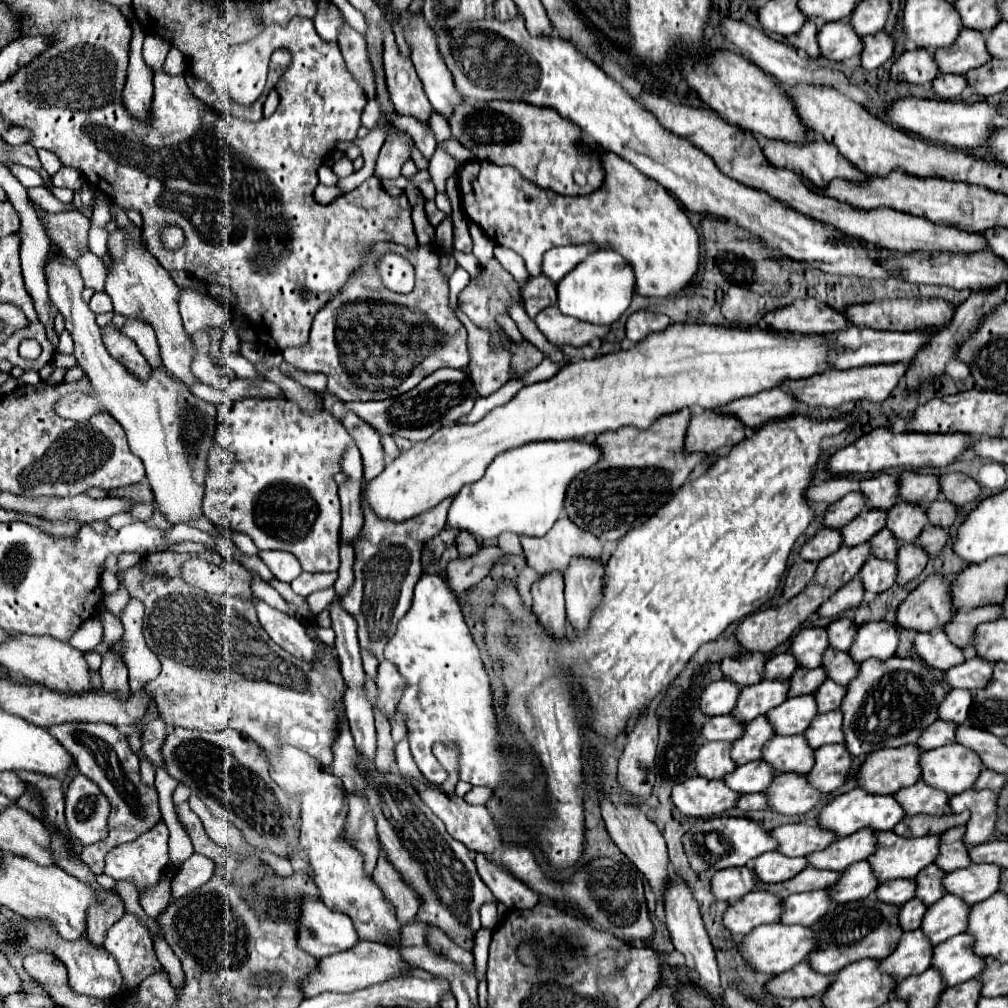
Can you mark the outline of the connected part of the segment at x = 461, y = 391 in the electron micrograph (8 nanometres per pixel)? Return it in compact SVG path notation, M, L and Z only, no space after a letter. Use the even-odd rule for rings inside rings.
M439 369L439 373L431 373L431 377L425 377L413 391L403 393L395 399L385 401L367 401L367 403L345 403L351 411L355 411L359 417L363 417L371 427L375 427L379 433L399 433L401 437L417 443L431 437L437 429L457 423L459 417L467 415L475 401L479 399L479 393L475 391L471 379L465 375L465 371L459 369Z

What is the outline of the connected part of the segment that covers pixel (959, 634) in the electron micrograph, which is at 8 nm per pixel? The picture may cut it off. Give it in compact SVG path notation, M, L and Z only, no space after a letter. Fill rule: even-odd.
M987 605L987 607L977 607L967 613L957 611L953 621L945 625L945 633L949 635L951 643L959 645L961 649L973 649L975 643L975 629L985 623L985 621L995 621L1003 615L1001 605Z

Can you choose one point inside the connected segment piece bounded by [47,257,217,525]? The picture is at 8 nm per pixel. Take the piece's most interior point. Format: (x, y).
(169, 429)

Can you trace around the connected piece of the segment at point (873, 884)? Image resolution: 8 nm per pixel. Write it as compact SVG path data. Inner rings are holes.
M859 861L855 865L849 865L843 871L839 885L833 885L829 889L833 893L831 897L835 903L847 903L871 895L877 887L879 887L879 879L875 877L869 861Z

